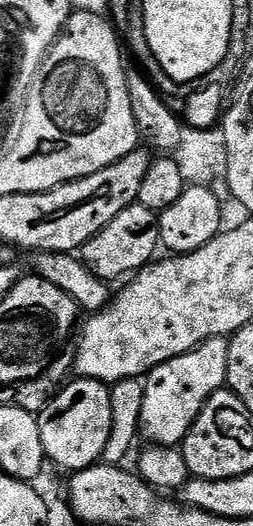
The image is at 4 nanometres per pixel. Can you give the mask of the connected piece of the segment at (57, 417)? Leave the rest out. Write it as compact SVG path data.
M77 378L62 385L56 396L41 409L37 415L39 436L50 463L62 466L68 472L76 472L96 466L104 459L107 440L111 436L109 392L110 387L104 382L97 382L94 378Z

